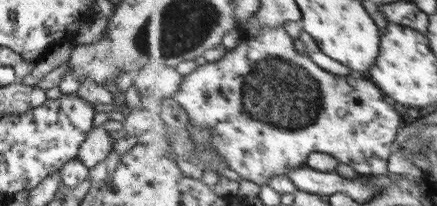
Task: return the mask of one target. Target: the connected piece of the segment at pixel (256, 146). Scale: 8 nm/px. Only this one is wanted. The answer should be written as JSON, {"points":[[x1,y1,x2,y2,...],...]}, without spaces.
{"points":[[260,27,260,35,246,35,244,30,241,31,241,42,233,49,226,52,222,59,207,65,194,65,186,69,185,82,181,91,175,95,176,100,182,104,182,108,191,116,192,124,200,124,208,132,214,134,214,148,228,160,232,169,244,176,246,180,255,182,260,187,268,186,272,178,276,176,287,176,296,170,302,168,308,162,310,155,315,152,325,152,336,156,341,162,349,164,358,175,384,176,393,177,388,170,388,162,392,158,392,150,396,140,399,139,400,126,402,126,402,116,400,112,386,100,383,90,380,90,374,82,364,80,364,78,354,78,354,76,339,76,324,70,317,62,312,60,309,55,300,54,294,42,294,36,284,27]]}

